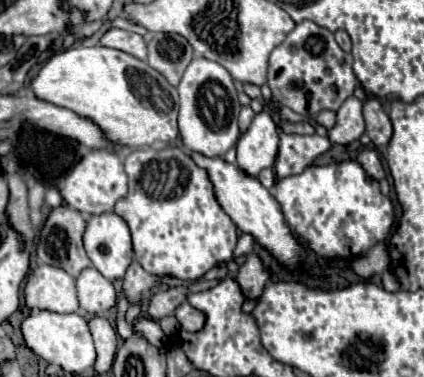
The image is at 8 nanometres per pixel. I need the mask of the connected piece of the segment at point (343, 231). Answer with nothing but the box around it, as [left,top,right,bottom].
[272,161,394,259]

